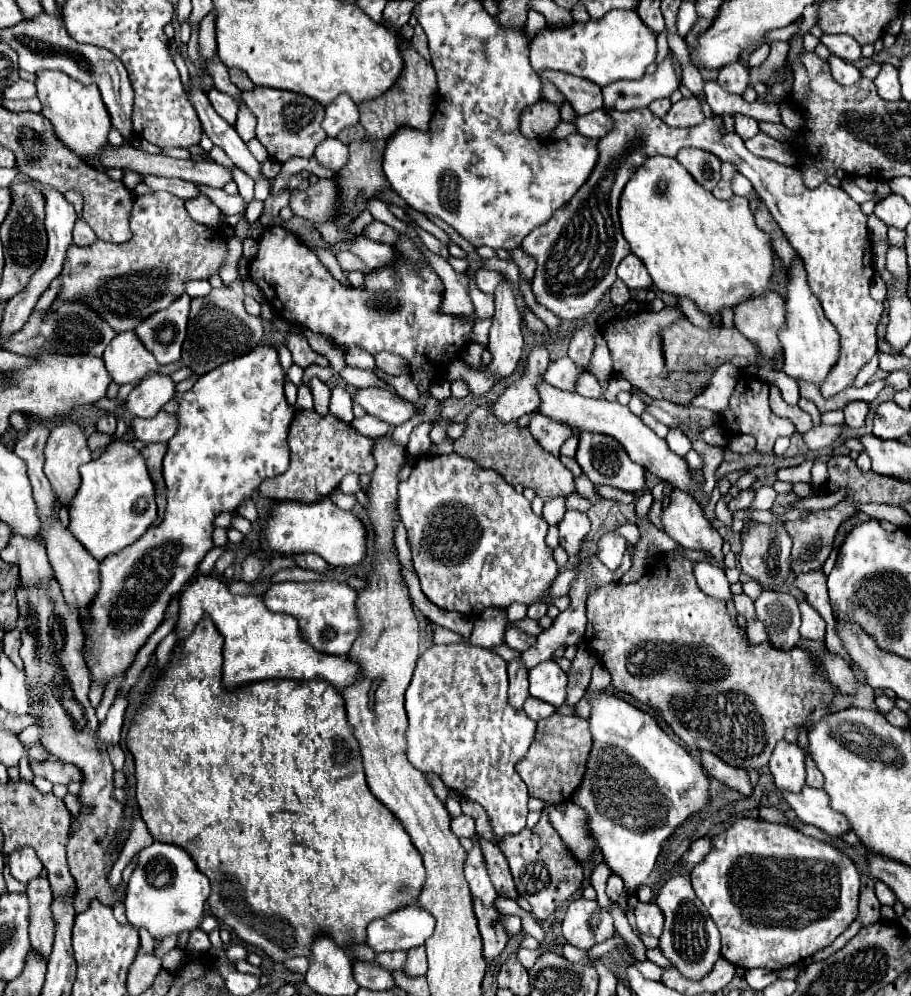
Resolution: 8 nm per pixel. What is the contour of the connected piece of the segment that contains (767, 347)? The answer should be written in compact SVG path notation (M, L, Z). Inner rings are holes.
M772 290L762 298L746 298L734 308L734 326L760 348L764 368L770 368L772 356L782 350L778 330L784 326L784 314L784 300Z

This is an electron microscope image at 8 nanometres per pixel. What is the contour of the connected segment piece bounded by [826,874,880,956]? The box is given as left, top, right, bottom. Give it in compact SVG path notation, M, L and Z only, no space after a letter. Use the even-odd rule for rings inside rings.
M862 874L862 888L860 888L860 914L858 918L854 920L854 924L832 944L826 948L828 956L834 954L836 950L840 950L860 928L864 926L870 926L872 922L878 922L880 920L880 902L876 900L876 894L874 894L874 880L866 874Z

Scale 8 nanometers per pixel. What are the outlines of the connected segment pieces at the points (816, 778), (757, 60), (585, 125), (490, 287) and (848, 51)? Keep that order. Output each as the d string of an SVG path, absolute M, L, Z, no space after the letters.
M810 756L806 758L806 772L808 772L808 778L806 778L808 786L812 786L812 788L824 788L824 776L816 768L816 764L810 760Z
M763 44L759 48L757 48L749 57L749 67L760 66L766 58L768 57L770 52L770 45Z
M600 108L600 110L592 110L590 114L584 114L584 116L576 114L574 126L586 138L602 138L612 128L612 120L606 114L606 110Z
M480 268L480 270L476 272L476 280L482 280L482 292L492 294L492 292L494 292L494 288L496 288L496 284L500 282L500 274L498 274L498 272L494 274L494 270Z
M834 34L834 36L822 36L820 42L838 58L842 60L848 60L848 62L854 62L860 58L860 44L852 38L852 36L846 36L846 34Z

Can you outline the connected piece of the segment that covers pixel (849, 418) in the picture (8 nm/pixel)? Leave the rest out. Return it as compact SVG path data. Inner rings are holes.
M848 402L844 406L844 416L846 416L846 424L850 428L860 428L864 424L864 418L868 414L868 404L866 402Z

